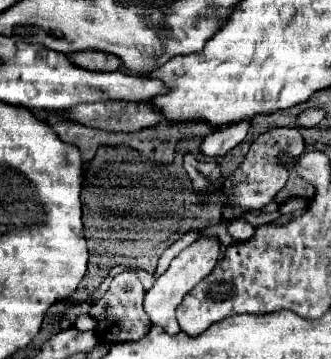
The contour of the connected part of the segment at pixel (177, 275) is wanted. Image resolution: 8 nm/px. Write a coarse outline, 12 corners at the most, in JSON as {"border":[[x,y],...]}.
{"border":[[217,238],[187,246],[145,294],[145,312],[179,334],[175,308],[223,256]]}

